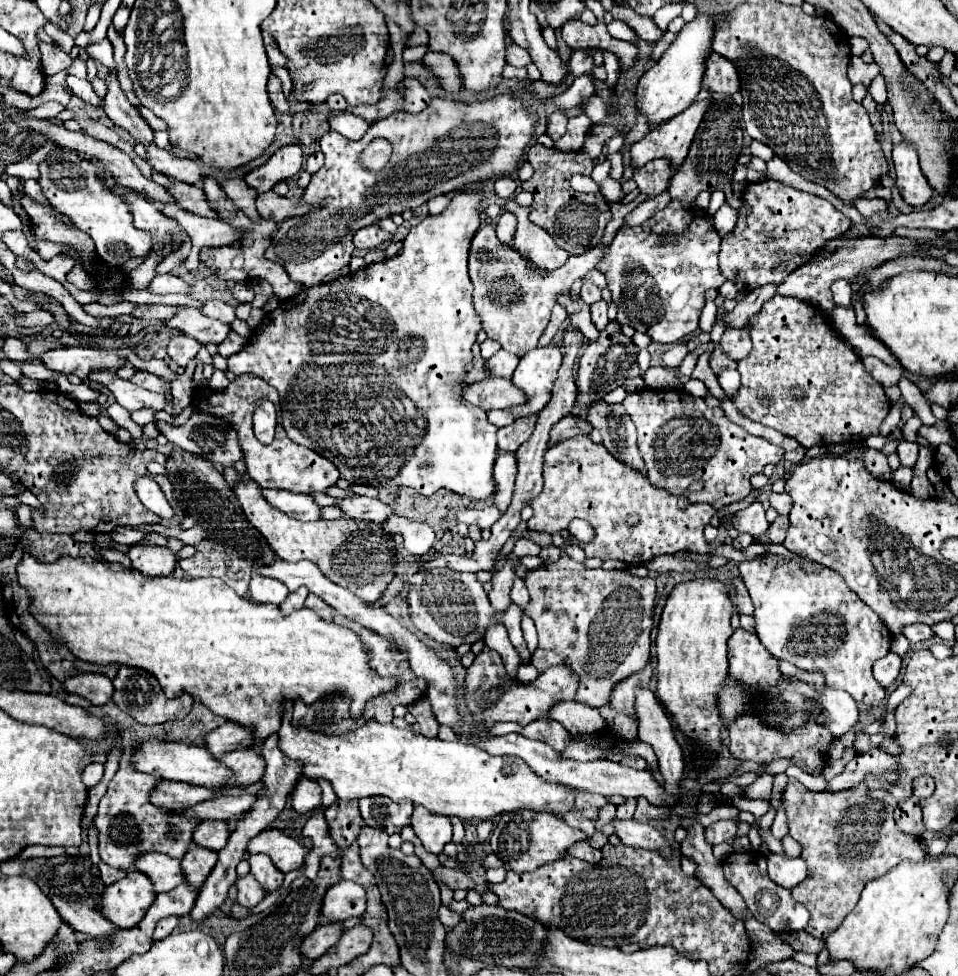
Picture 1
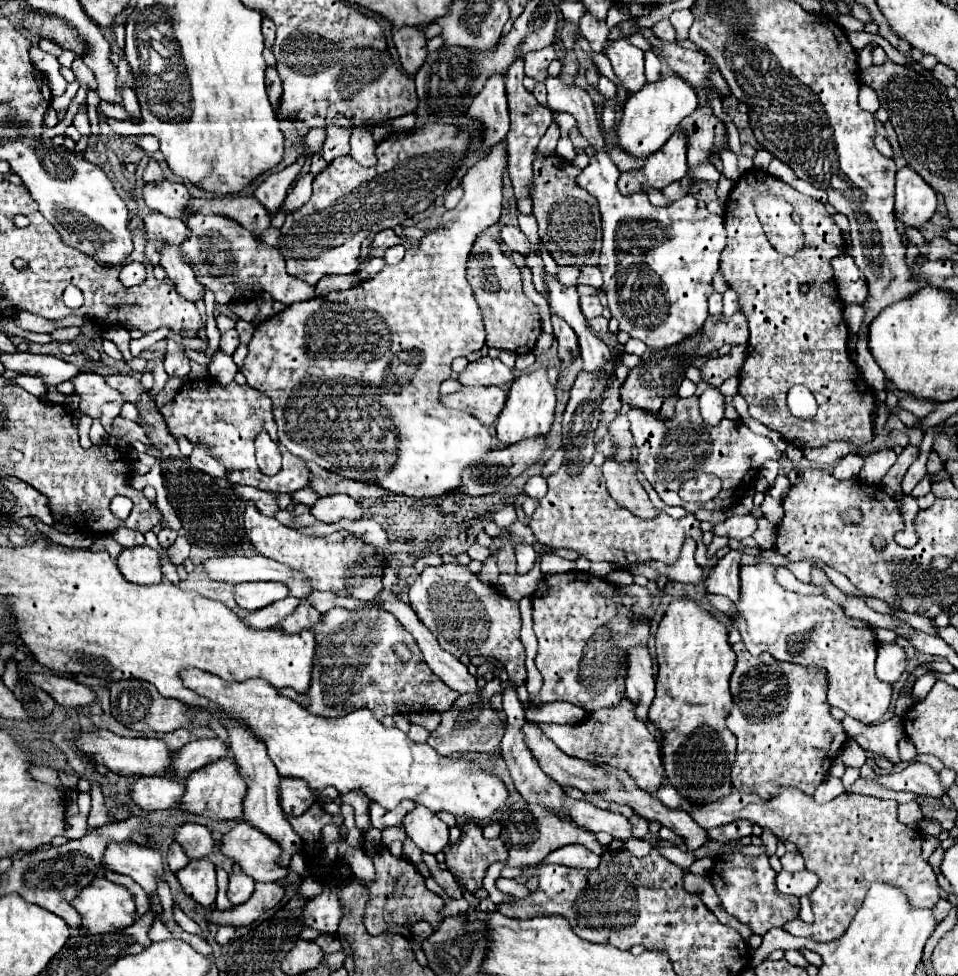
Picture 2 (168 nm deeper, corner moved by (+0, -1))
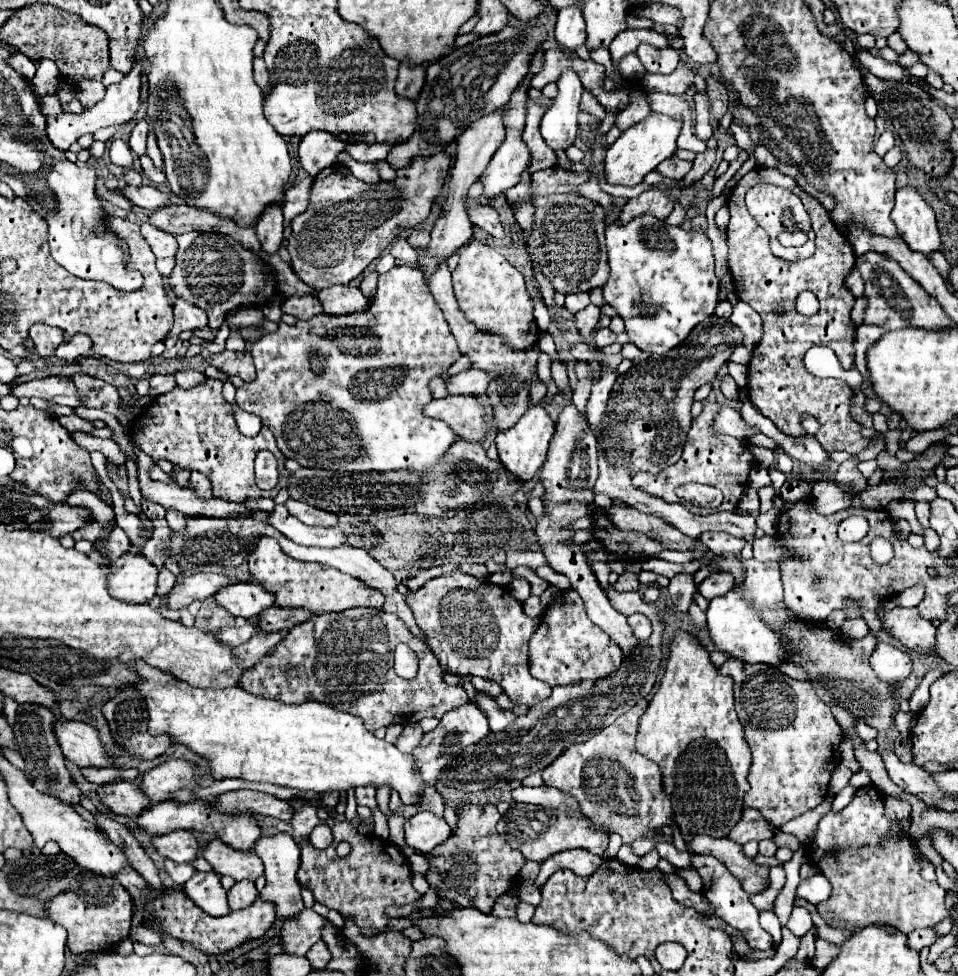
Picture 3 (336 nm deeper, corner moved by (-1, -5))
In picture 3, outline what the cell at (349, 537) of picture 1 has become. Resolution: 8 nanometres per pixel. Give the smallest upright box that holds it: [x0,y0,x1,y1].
[248,536,384,614]

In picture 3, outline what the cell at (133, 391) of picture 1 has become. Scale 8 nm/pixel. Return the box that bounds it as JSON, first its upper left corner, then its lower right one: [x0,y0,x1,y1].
[10,378,82,408]

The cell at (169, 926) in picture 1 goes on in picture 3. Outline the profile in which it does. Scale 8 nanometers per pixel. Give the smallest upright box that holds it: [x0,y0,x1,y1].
[128,926,160,944]

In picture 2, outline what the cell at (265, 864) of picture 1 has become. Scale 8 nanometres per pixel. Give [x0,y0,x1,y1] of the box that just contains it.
[209,882,285,926]

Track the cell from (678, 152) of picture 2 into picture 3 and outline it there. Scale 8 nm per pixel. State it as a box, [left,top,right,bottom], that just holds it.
[620,188,680,224]

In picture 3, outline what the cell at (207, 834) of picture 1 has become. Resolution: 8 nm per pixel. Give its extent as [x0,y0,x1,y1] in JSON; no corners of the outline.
[152,830,200,862]

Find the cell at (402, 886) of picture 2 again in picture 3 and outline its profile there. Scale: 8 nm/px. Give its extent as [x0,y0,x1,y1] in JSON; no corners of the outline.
[260,800,422,930]

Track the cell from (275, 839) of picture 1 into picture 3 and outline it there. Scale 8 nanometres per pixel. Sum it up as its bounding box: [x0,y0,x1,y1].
[202,838,264,882]

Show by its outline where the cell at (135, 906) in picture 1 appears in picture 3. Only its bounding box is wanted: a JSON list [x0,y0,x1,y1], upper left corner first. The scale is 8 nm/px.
[46,870,132,954]

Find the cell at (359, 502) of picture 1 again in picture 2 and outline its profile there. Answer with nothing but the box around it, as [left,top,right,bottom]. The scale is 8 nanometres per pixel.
[311,494,365,522]

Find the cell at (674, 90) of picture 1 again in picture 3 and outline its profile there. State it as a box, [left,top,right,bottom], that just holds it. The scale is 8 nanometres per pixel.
[606,112,680,186]

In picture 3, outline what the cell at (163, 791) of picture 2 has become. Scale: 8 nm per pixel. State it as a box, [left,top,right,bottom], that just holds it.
[96,782,150,816]

